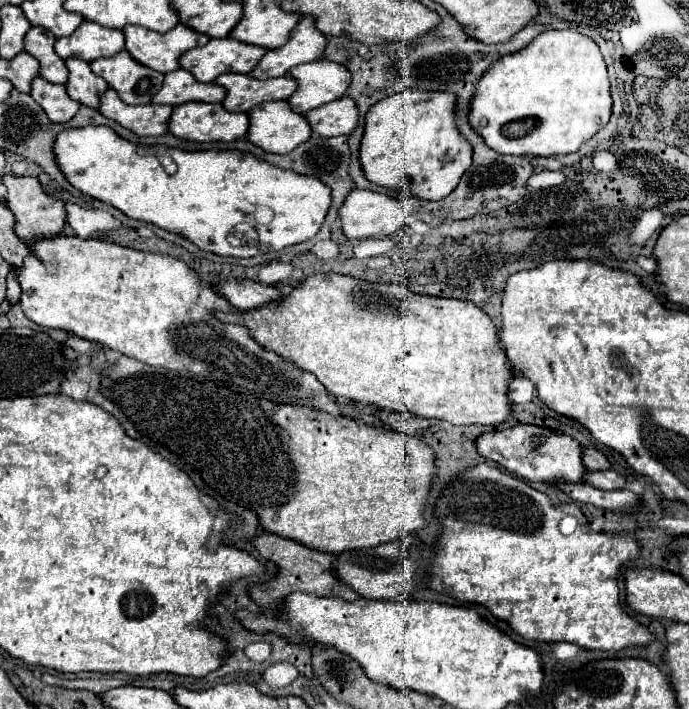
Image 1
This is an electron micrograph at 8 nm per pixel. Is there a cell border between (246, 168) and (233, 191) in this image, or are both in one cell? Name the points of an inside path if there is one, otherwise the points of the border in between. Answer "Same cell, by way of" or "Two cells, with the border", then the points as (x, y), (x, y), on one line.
Same cell, by way of (234, 177)

